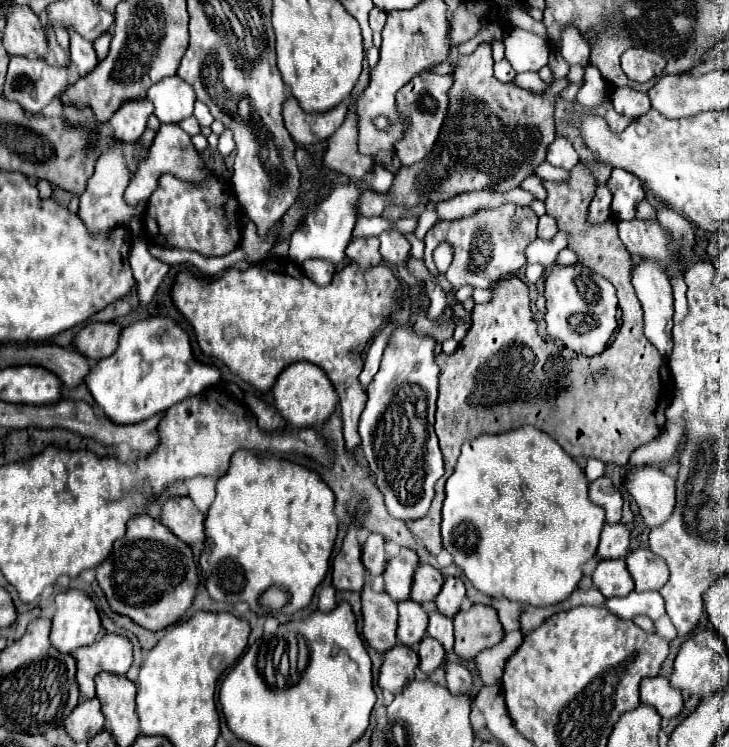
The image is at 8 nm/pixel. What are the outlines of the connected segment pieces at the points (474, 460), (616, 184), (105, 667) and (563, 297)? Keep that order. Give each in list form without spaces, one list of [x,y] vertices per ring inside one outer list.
[[[522,426],[522,428],[510,430],[506,434],[478,436],[476,440],[466,442],[462,446],[462,454],[458,458],[454,474],[446,480],[446,500],[442,506],[442,542],[444,542],[444,548],[454,556],[456,566],[464,570],[464,574],[470,578],[470,582],[480,592],[484,592],[488,596],[502,594],[508,600],[516,600],[516,602],[524,602],[524,604],[532,604],[532,606],[548,606],[548,604],[562,602],[578,586],[578,582],[582,578],[582,564],[596,556],[596,548],[600,544],[600,532],[602,532],[604,518],[606,518],[602,508],[598,508],[592,500],[588,500],[588,484],[590,482],[588,482],[584,470],[578,466],[578,462],[570,454],[566,454],[564,448],[554,438],[550,438],[548,434],[540,432],[534,426]]]
[[[614,168],[606,186],[614,196],[614,200],[612,200],[614,218],[616,220],[636,218],[636,206],[646,196],[644,188],[642,188],[642,182],[634,174],[630,174],[626,170],[620,170],[620,168]]]
[[[104,634],[90,646],[74,652],[78,662],[76,680],[84,698],[94,698],[94,678],[100,672],[126,674],[132,666],[132,642],[120,634]]]
[[[582,264],[554,266],[546,278],[546,330],[552,338],[562,340],[578,354],[594,356],[606,350],[608,340],[618,326],[616,304],[614,286]]]

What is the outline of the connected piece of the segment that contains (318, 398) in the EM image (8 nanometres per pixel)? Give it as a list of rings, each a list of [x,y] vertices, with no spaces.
[[[310,362],[290,364],[282,372],[282,376],[278,376],[272,392],[274,392],[274,406],[278,408],[282,418],[294,428],[310,428],[318,422],[326,422],[338,406],[338,394],[334,390],[334,384],[322,372],[322,368]]]

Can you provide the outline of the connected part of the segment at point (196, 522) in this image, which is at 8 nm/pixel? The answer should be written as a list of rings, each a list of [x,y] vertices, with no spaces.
[[[188,496],[170,498],[162,508],[160,520],[188,546],[204,544],[204,540],[206,540],[206,532],[204,532],[206,516],[194,506],[192,498],[188,498]]]

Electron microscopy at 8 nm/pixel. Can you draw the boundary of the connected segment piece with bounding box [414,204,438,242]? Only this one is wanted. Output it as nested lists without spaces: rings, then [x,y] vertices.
[[[428,204],[426,206],[426,210],[424,210],[424,214],[420,216],[420,220],[418,220],[418,228],[416,228],[416,238],[420,240],[420,242],[424,242],[424,236],[426,236],[426,232],[434,226],[434,222],[436,222],[438,218],[436,218],[436,214],[434,214],[434,204]]]

